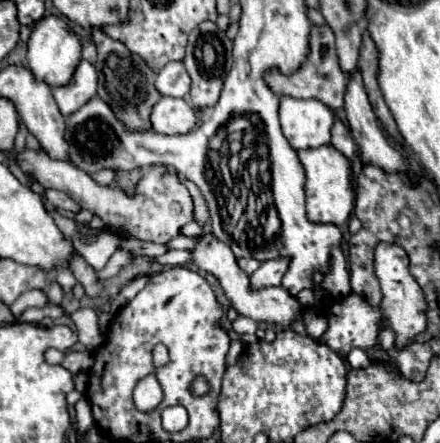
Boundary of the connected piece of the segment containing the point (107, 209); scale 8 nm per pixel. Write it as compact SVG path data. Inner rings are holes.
M25 149L21 155L21 169L31 173L45 189L53 187L67 193L81 209L89 209L93 215L101 217L105 227L123 237L135 237L139 241L153 241L167 245L175 239L181 229L195 219L193 199L177 173L171 173L165 165L151 165L141 181L135 185L131 195L115 185L99 185L91 175L73 167L69 161L55 161L43 151Z

